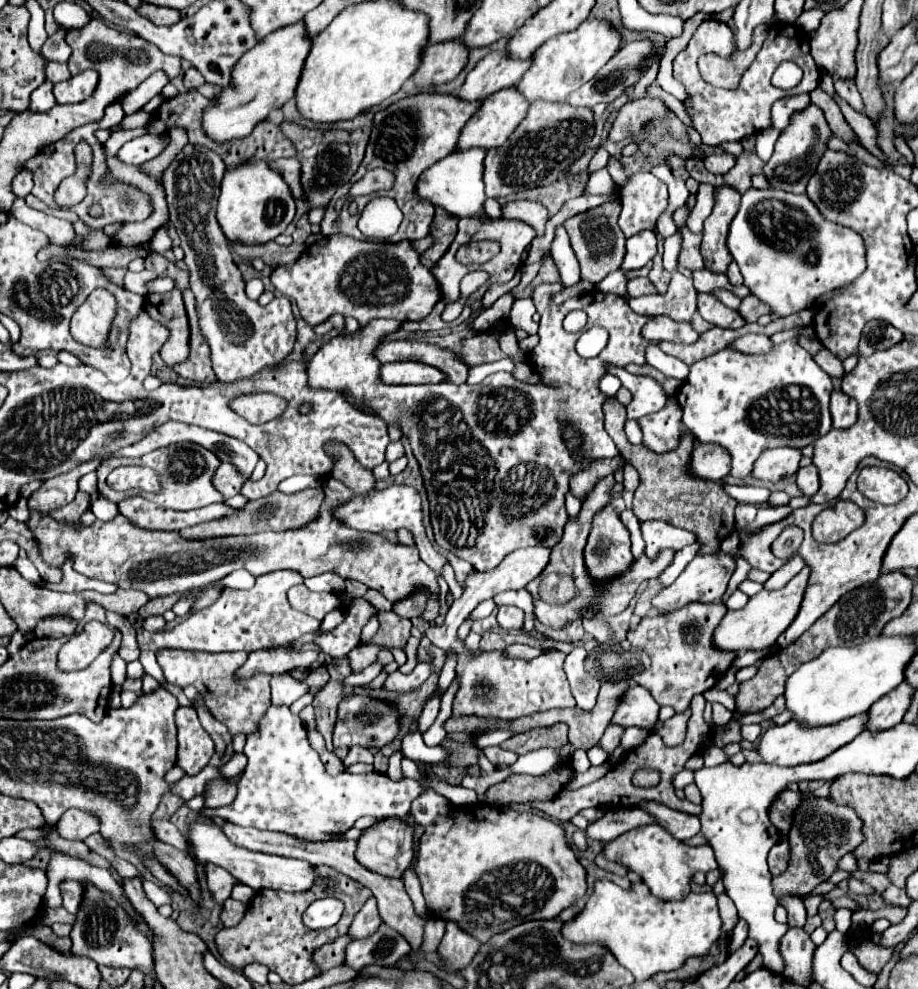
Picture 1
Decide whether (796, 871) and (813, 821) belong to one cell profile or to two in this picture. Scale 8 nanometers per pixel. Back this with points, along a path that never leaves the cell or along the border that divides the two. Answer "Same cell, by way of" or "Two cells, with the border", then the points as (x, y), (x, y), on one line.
Same cell, by way of (798, 871)

